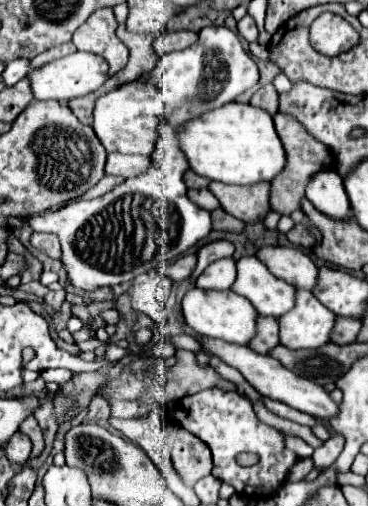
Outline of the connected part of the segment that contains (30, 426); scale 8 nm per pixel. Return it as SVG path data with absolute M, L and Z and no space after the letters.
M34 415L26 417L26 419L20 423L20 431L22 431L22 433L26 433L26 435L32 439L32 443L34 443L34 451L32 451L32 457L36 457L36 455L38 455L38 453L44 449L42 431L40 431L40 425L38 425L36 417L34 417Z

